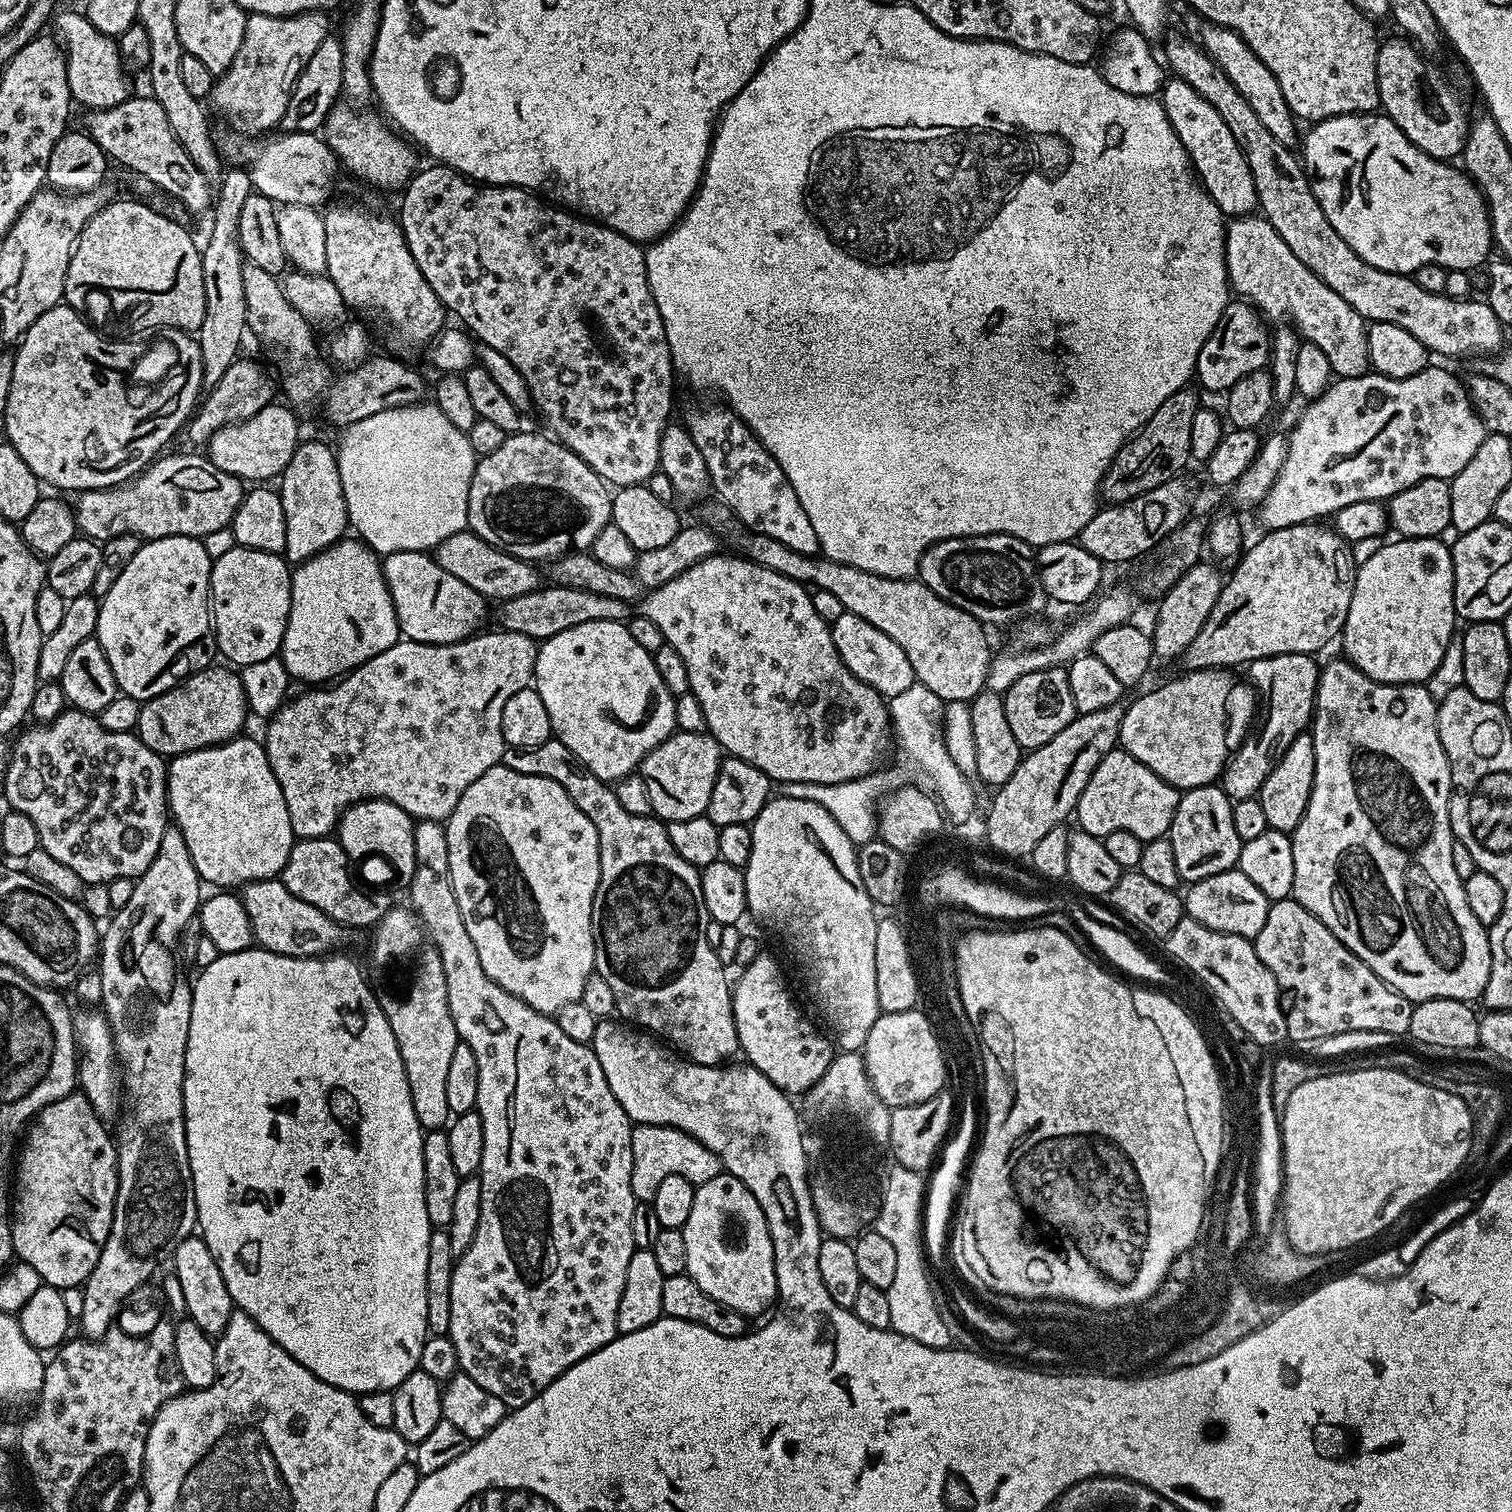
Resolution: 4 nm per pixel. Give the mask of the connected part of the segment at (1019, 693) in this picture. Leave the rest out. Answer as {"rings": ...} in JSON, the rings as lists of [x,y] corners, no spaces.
{"rings":[[[1061,666],[1034,670],[1034,674],[1022,674],[1010,690],[1003,693],[1006,722],[1014,738],[1018,738],[1021,749],[1031,750],[1050,742],[1058,730],[1066,730],[1070,722],[1078,714],[1074,706],[1074,694],[1070,694],[1068,669]]]}

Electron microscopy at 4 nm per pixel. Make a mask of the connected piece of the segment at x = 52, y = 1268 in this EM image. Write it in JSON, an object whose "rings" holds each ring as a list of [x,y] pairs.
{"rings":[[[73,1090],[66,1094],[66,1098],[58,1098],[58,1102],[50,1102],[41,1112],[29,1123],[22,1136],[22,1143],[18,1148],[18,1159],[14,1164],[14,1199],[10,1204],[10,1215],[12,1218],[12,1251],[15,1259],[21,1264],[32,1266],[37,1277],[45,1285],[59,1290],[66,1288],[79,1289],[87,1284],[94,1266],[98,1266],[98,1258],[106,1246],[106,1238],[110,1234],[110,1226],[114,1222],[114,1202],[118,1194],[118,1162],[116,1161],[116,1140],[104,1129],[105,1121],[90,1106],[90,1102],[83,1092]]]}

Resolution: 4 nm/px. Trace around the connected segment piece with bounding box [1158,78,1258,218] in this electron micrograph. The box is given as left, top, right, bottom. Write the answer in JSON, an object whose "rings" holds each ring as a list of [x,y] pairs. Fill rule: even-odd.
{"rings":[[[1179,78],[1169,79],[1159,93],[1158,99],[1166,110],[1166,118],[1170,118],[1170,126],[1174,126],[1182,146],[1188,151],[1188,157],[1192,160],[1193,169],[1200,183],[1204,185],[1204,191],[1210,194],[1210,198],[1220,207],[1225,217],[1235,218],[1255,213],[1258,205],[1254,190],[1254,174],[1250,174],[1250,166],[1246,162],[1244,151],[1238,146],[1234,134],[1230,134],[1230,126],[1222,122],[1222,114],[1218,114],[1218,110],[1214,110],[1214,106],[1210,106],[1210,102],[1206,102],[1206,98],[1202,98],[1202,94],[1198,94],[1194,86],[1190,86],[1190,82]]]}

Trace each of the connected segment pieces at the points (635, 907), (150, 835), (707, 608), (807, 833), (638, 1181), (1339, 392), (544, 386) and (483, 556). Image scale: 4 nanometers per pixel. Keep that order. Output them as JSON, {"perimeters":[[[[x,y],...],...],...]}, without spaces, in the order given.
{"perimeters":[[[[553,738],[533,748],[505,747],[502,762],[510,770],[518,770],[518,774],[534,774],[558,782],[558,786],[570,794],[574,806],[578,806],[578,810],[594,822],[594,830],[598,830],[600,881],[592,907],[595,975],[604,978],[613,991],[615,1011],[625,1021],[667,1042],[696,1064],[720,1066],[731,1061],[735,1057],[732,1055],[740,1052],[740,1043],[734,1026],[730,980],[724,977],[721,953],[706,942],[709,918],[702,898],[700,869],[690,866],[690,862],[670,846],[665,821],[651,814],[639,816],[626,810],[616,797],[615,787],[600,780],[582,761],[574,758],[561,740]]],[[[65,710],[60,716],[55,716],[54,719],[47,722],[37,723],[32,727],[36,728],[25,727],[15,737],[15,739],[17,738],[16,744],[14,740],[10,748],[8,769],[2,777],[4,796],[8,799],[7,807],[11,811],[26,814],[26,818],[30,818],[30,822],[34,822],[35,828],[38,829],[40,847],[44,848],[46,854],[53,856],[57,862],[70,866],[70,870],[74,870],[74,874],[78,874],[78,878],[82,878],[85,885],[107,885],[114,878],[139,878],[148,869],[150,862],[154,862],[154,854],[158,854],[158,846],[162,846],[162,834],[170,826],[168,766],[165,757],[159,756],[154,750],[150,750],[150,746],[146,746],[146,742],[142,742],[135,731],[115,732],[114,730],[106,730],[106,726],[102,726],[99,719],[90,712]]],[[[717,554],[690,566],[690,570],[678,574],[678,578],[670,578],[666,586],[651,589],[638,604],[639,615],[650,618],[650,622],[654,622],[658,630],[662,630],[664,642],[674,646],[674,650],[678,650],[678,655],[682,657],[686,675],[690,678],[688,690],[694,694],[694,698],[698,698],[702,714],[706,714],[707,731],[719,742],[721,749],[728,756],[736,756],[742,762],[762,770],[762,774],[766,774],[769,780],[780,784],[790,782],[837,784],[873,775],[877,771],[876,763],[884,756],[884,747],[890,744],[890,717],[885,697],[866,682],[859,680],[842,662],[834,646],[832,629],[825,620],[818,618],[818,610],[814,610],[812,592],[805,585],[786,578],[766,566],[755,564],[753,560],[745,560],[743,555],[735,555]]],[[[773,795],[766,802],[766,806],[762,806],[759,814],[752,819],[750,827],[752,829],[750,858],[743,868],[746,878],[747,915],[753,916],[762,927],[769,928],[784,943],[785,950],[792,955],[793,962],[800,967],[800,972],[804,975],[804,984],[808,987],[809,998],[816,1003],[817,1010],[824,1015],[825,1022],[832,1027],[831,1035],[834,1037],[835,1043],[845,1052],[860,1052],[870,1034],[870,1026],[874,1026],[874,1022],[882,1013],[878,1006],[878,978],[874,975],[874,934],[876,933],[878,913],[876,913],[877,909],[862,882],[857,845],[852,844],[850,838],[846,838],[846,830],[842,830],[842,826],[838,826],[838,822],[834,822],[834,814],[830,814],[830,810],[826,810],[826,806],[818,806],[818,802],[806,802],[806,798]]],[[[637,1124],[632,1130],[632,1185],[637,1201],[651,1202],[658,1185],[670,1178],[670,1174],[678,1174],[694,1185],[710,1182],[710,1178],[721,1175],[719,1158],[702,1142],[698,1142],[690,1134],[670,1126],[654,1126],[653,1124]]],[[[1435,366],[1426,367],[1418,374],[1401,380],[1375,374],[1358,378],[1336,378],[1329,384],[1328,389],[1317,400],[1311,401],[1307,407],[1308,409],[1304,413],[1300,412],[1296,416],[1296,424],[1287,433],[1286,462],[1282,462],[1282,470],[1278,474],[1274,486],[1270,486],[1264,500],[1258,505],[1260,520],[1265,524],[1264,528],[1268,530],[1294,526],[1308,521],[1320,522],[1326,518],[1323,516],[1331,517],[1338,510],[1342,510],[1342,506],[1351,506],[1353,502],[1366,502],[1367,500],[1387,502],[1392,499],[1394,494],[1406,490],[1406,486],[1414,486],[1414,482],[1422,482],[1426,478],[1442,478],[1451,481],[1452,477],[1458,474],[1458,470],[1462,470],[1462,466],[1466,466],[1466,462],[1470,462],[1470,458],[1474,458],[1478,446],[1482,446],[1486,435],[1484,423],[1473,410],[1468,397],[1468,389],[1462,380],[1459,380],[1454,373],[1447,372],[1444,368],[1435,368]]],[[[436,162],[431,166],[433,168],[421,167],[408,181],[402,192],[404,197],[400,200],[400,216],[398,215],[400,233],[404,236],[410,254],[414,254],[414,262],[418,262],[418,270],[422,270],[422,278],[430,282],[430,290],[438,294],[445,309],[451,315],[453,312],[461,320],[457,321],[479,343],[498,350],[498,354],[506,354],[506,358],[514,362],[514,370],[518,370],[518,374],[522,374],[528,384],[535,411],[544,415],[544,424],[549,428],[545,429],[570,451],[578,454],[582,462],[586,462],[586,466],[594,470],[594,474],[603,478],[605,484],[616,490],[635,484],[647,485],[649,478],[660,466],[658,446],[662,446],[664,427],[670,422],[671,416],[668,415],[672,412],[674,369],[670,346],[666,342],[666,330],[662,326],[662,314],[658,314],[658,306],[652,297],[646,274],[645,249],[637,241],[602,224],[581,218],[559,206],[549,206],[539,195],[524,188],[485,186],[469,180],[467,176],[461,176],[445,164]]],[[[465,530],[446,538],[446,542],[434,549],[434,559],[442,570],[454,574],[454,578],[466,582],[466,586],[474,586],[478,594],[482,594],[489,602],[499,602],[518,598],[518,594],[530,594],[535,588],[541,587],[542,572],[535,563],[519,560],[478,538],[470,530]]]]}

